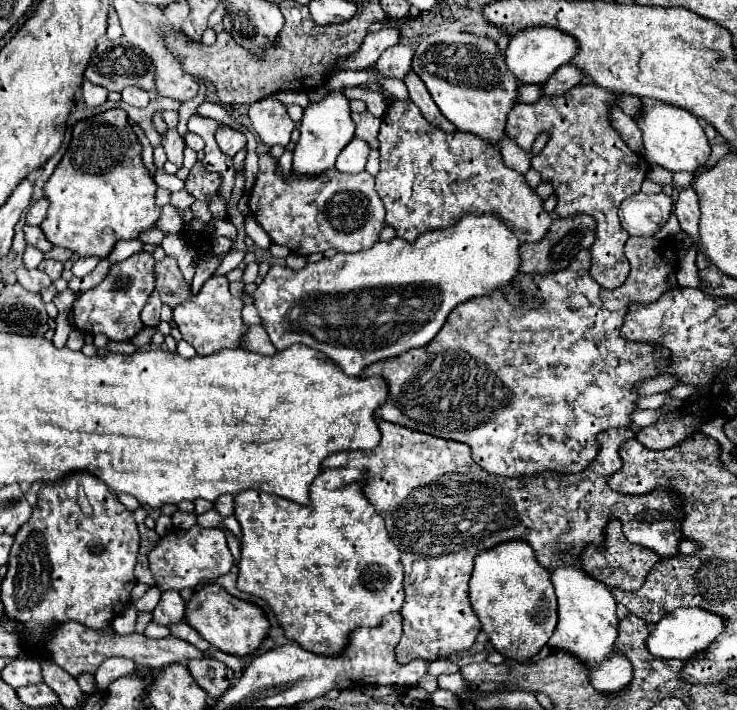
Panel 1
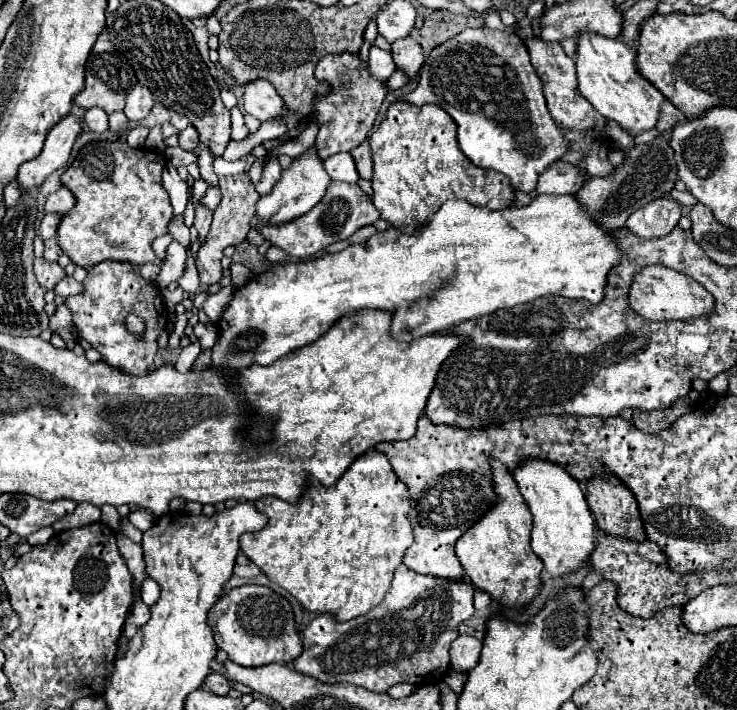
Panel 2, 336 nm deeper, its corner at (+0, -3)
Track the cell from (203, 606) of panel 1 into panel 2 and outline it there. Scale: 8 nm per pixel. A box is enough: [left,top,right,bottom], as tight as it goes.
[209,586,301,666]

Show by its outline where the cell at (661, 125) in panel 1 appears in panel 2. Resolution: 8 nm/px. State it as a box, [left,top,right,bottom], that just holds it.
[575,34,665,136]

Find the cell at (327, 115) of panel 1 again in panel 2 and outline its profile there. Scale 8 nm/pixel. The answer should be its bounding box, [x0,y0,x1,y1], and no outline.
[257,146,331,224]

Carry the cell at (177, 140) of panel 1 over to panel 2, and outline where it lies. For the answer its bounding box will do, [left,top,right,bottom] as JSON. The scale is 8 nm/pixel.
[193,202,213,240]

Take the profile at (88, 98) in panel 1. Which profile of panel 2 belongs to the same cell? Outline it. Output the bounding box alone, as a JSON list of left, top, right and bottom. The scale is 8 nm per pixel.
[83,108,109,132]

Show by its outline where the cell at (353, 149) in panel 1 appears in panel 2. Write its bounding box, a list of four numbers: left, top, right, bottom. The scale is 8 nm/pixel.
[325,152,359,182]

